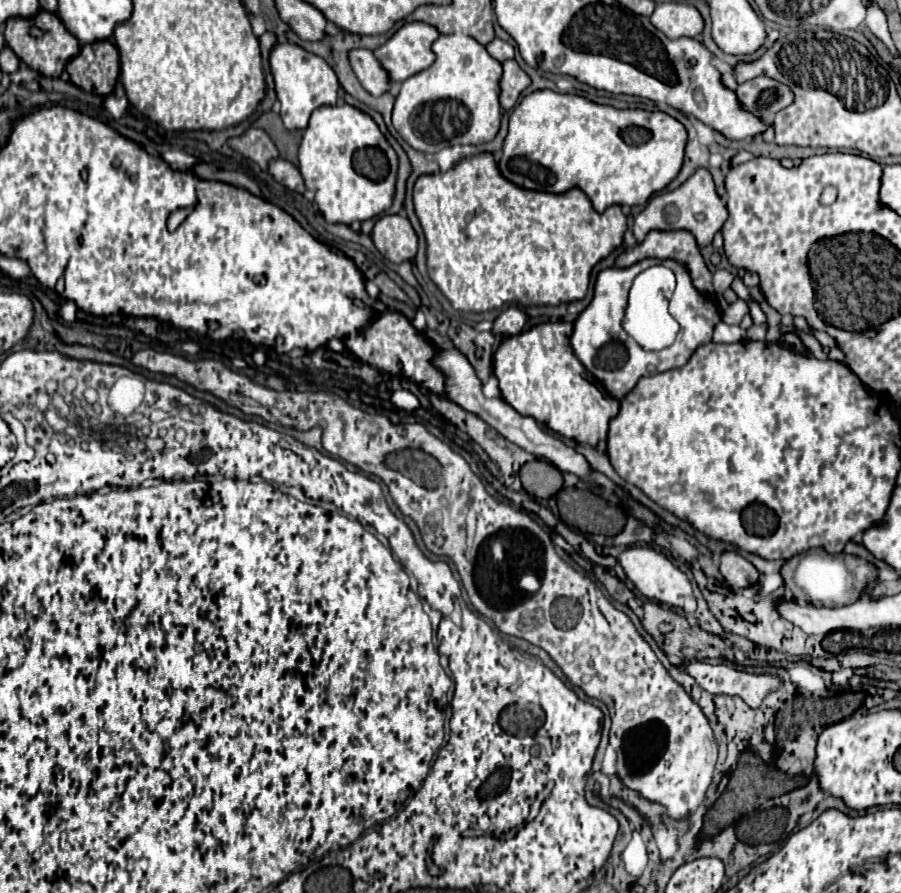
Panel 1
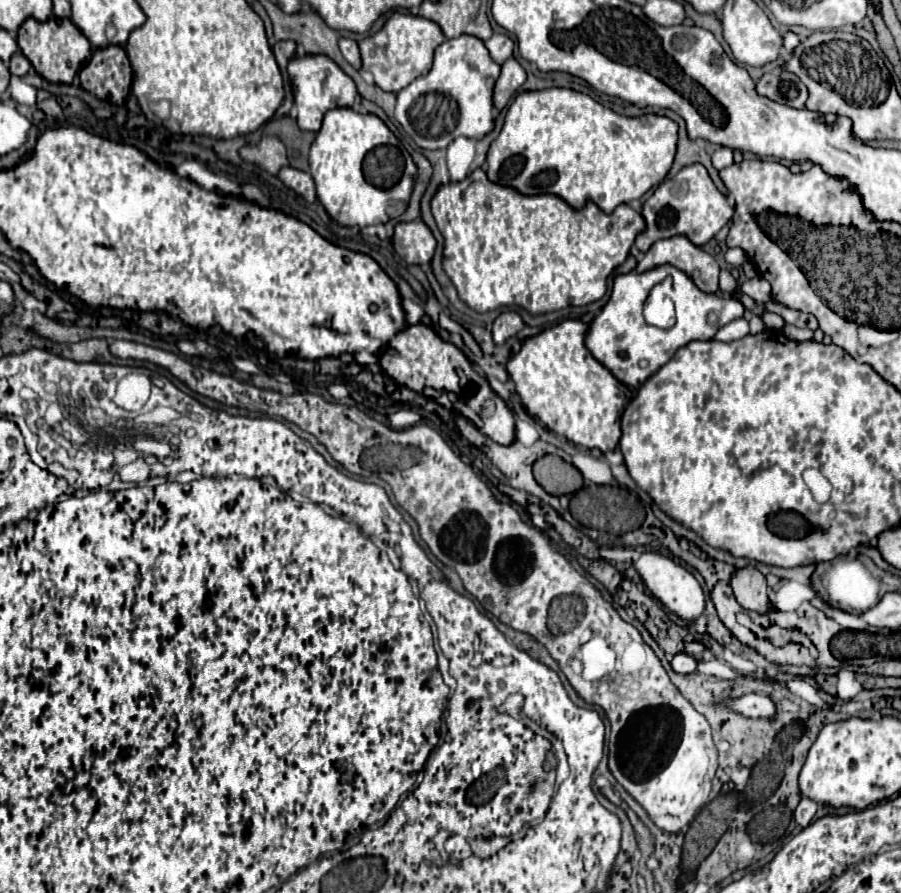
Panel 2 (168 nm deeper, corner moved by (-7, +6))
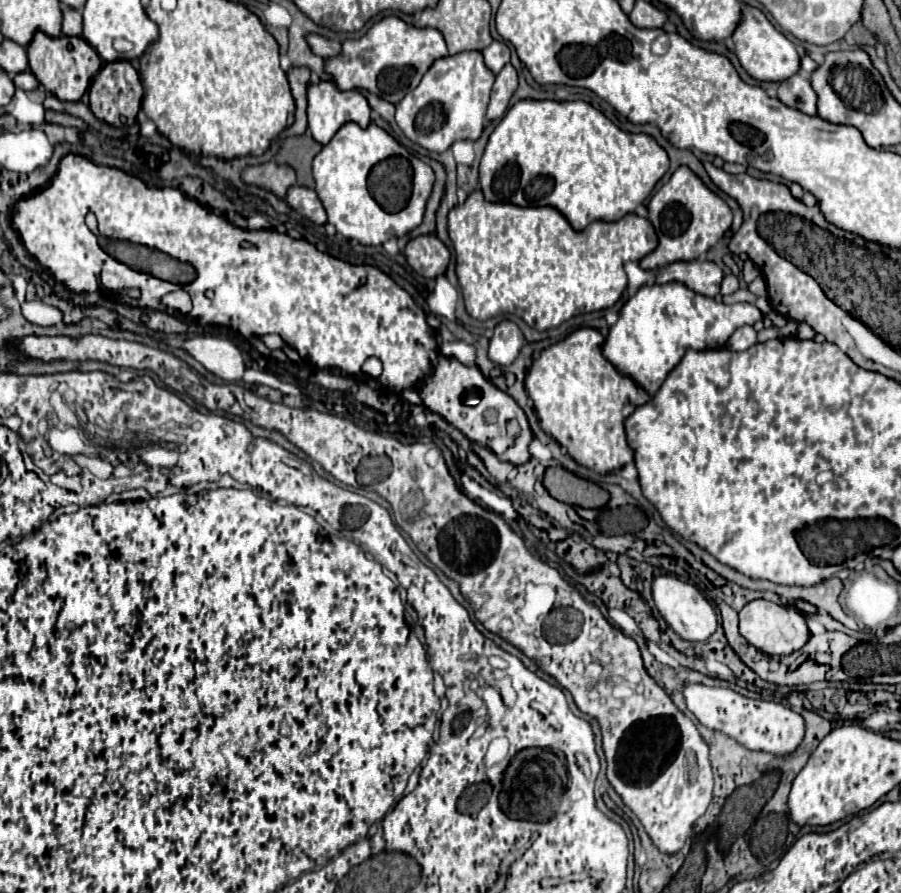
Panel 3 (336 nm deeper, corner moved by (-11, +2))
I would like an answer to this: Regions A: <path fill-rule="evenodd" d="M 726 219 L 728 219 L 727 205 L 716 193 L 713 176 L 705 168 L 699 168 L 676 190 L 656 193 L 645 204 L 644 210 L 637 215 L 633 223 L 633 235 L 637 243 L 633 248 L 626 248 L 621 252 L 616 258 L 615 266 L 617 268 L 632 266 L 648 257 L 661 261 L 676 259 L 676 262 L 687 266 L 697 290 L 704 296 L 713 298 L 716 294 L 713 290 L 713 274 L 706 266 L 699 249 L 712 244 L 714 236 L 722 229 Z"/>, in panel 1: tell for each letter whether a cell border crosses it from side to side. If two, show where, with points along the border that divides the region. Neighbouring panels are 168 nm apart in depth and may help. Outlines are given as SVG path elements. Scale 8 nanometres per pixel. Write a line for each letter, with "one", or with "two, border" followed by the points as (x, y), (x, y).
A: two, border (637, 243), (652, 229), (687, 229), (699, 248)

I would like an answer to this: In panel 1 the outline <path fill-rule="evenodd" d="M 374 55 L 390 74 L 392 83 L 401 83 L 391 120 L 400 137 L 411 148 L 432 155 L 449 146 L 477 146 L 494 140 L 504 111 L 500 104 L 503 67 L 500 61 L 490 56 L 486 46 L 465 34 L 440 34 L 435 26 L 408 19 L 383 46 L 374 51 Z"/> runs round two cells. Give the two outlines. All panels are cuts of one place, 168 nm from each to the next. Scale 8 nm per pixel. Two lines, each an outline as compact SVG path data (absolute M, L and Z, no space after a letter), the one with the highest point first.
M408 19L374 55L390 74L392 83L401 83L434 63L432 46L440 35L435 26Z
M462 33L441 34L433 42L434 63L401 82L400 94L395 98L392 124L400 137L418 152L432 155L443 148L457 145L479 145L494 140L500 130L504 109L500 104L502 63L490 56L486 46Z

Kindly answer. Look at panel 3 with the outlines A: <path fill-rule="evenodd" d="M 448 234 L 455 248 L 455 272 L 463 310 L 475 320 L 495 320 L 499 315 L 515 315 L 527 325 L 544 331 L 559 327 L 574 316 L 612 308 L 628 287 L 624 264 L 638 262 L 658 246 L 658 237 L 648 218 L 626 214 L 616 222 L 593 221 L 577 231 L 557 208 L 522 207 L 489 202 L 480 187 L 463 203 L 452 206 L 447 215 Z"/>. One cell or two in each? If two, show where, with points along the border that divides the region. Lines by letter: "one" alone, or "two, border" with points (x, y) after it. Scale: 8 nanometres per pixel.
A: one

